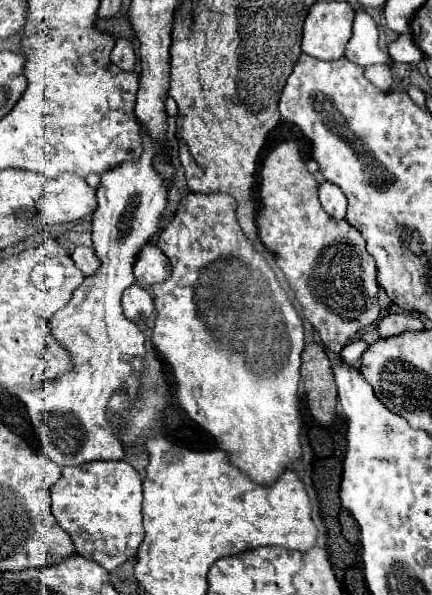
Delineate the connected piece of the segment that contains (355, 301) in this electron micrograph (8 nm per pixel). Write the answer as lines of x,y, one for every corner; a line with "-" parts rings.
285,140
276,149
268,153
260,169
260,209
258,209
258,235
268,251
276,255
278,267
284,271
290,287
296,293
298,303
302,305
304,317
318,331
320,341
334,353
340,353
342,347
362,329
376,323
380,315
378,305
378,283
376,283
376,263
366,251
362,235
350,227
346,221
334,221
328,217
318,201
318,183
312,173
306,171
299,146
294,140

